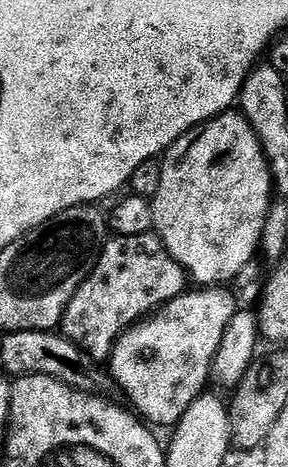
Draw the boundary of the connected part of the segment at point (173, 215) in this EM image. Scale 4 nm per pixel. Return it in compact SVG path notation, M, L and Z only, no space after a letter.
M227 110L205 124L197 124L166 149L161 157L162 173L158 189L150 200L150 214L154 219L153 231L161 240L166 253L198 286L222 286L238 276L253 261L262 233L262 221L272 203L270 168L248 121L237 111Z

